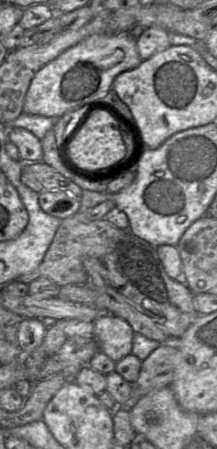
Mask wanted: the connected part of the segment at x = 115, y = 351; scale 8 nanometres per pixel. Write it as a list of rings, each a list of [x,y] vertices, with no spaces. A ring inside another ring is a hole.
[[[103,314],[94,321],[93,338],[99,351],[113,362],[131,354],[134,331],[123,319]]]

